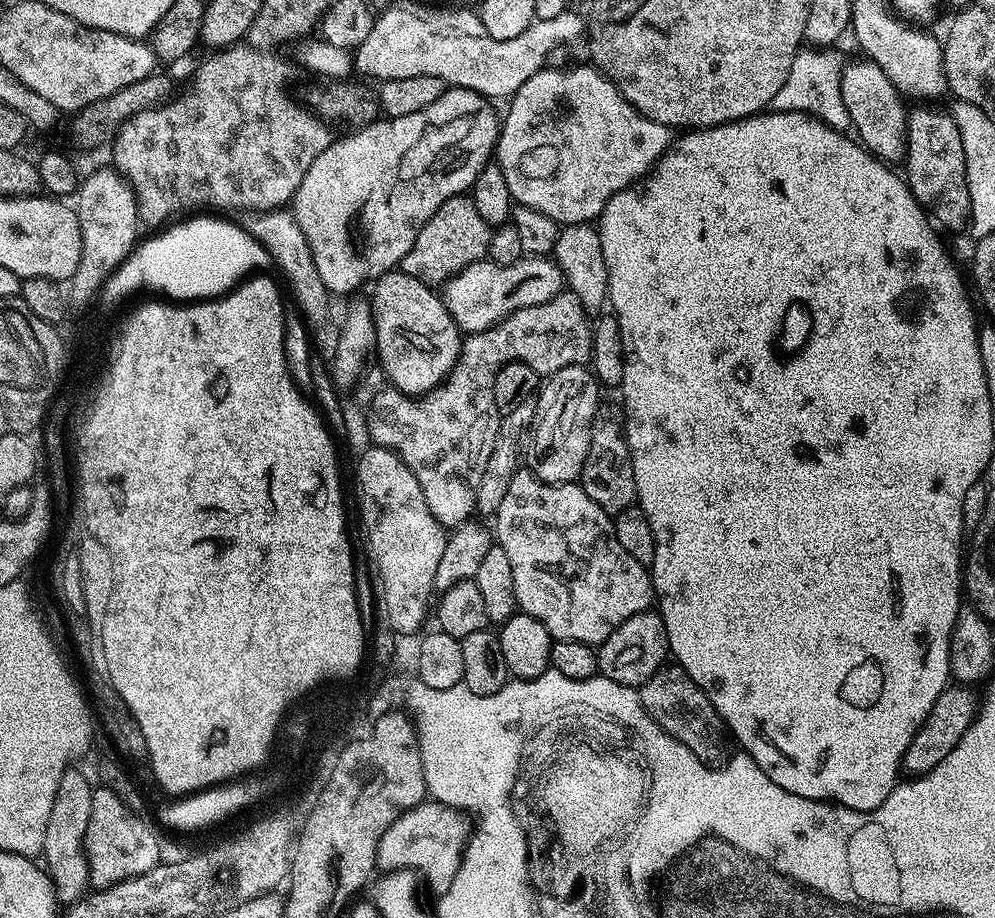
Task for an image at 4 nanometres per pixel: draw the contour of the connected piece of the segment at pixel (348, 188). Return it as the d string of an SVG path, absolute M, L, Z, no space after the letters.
M449 87L440 96L437 103L426 106L426 110L418 110L418 114L406 114L405 116L393 116L375 120L373 124L367 124L362 129L349 131L349 136L333 139L332 145L310 165L306 170L306 178L298 186L295 196L290 201L290 211L296 217L298 226L302 226L302 232L306 234L306 242L310 242L310 250L314 254L314 266L318 266L318 274L322 274L322 282L326 282L329 293L348 292L355 293L363 284L371 285L380 279L385 272L393 271L399 265L400 259L407 254L410 246L414 246L414 238L418 238L418 230L446 202L455 196L463 196L471 189L472 184L478 178L478 174L490 163L494 156L494 149L500 135L500 124L498 123L498 112L491 108L489 101L469 88Z

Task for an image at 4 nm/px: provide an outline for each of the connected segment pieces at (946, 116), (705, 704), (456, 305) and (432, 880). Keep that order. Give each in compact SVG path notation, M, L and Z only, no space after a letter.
M914 107L909 111L907 164L908 189L929 217L941 229L960 228L963 224L965 227L970 220L966 154L962 150L962 134L958 134L951 111Z
M660 667L645 684L639 685L640 705L647 710L650 718L654 718L654 722L658 722L663 732L669 732L674 739L682 742L682 746L689 748L702 763L719 765L729 755L730 736L724 720L718 710L714 710L710 698L706 698L704 691L680 667L668 667Z
M523 255L518 262L510 266L495 264L493 260L485 258L474 262L466 270L453 276L447 284L443 285L442 296L461 333L471 334L493 328L495 324L500 324L515 312L526 310L526 306L538 306L542 302L550 302L552 298L559 295L565 284L564 275L560 272L556 261L548 256Z
M425 802L401 814L382 834L382 842L378 842L376 851L376 867L384 872L398 873L407 870L415 873L421 881L428 883L428 888L433 892L433 897L447 896L456 872L460 868L460 857L466 847L466 831L464 832L463 813L449 809L442 804Z

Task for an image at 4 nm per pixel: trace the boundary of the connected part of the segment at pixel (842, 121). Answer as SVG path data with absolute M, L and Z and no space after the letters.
M801 50L797 52L794 62L790 66L790 74L786 74L786 82L774 94L770 108L773 112L807 112L815 116L823 124L829 124L837 130L849 127L846 102L842 102L840 89L840 74L842 60L831 56L828 50Z

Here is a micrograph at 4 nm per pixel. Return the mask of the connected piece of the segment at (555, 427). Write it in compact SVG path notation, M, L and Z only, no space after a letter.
M583 364L566 366L558 370L554 377L556 384L556 397L548 404L548 409L541 411L538 416L538 423L534 428L536 441L532 444L532 464L530 471L542 482L547 484L570 484L579 481L582 474L582 466L586 462L586 454L590 450L590 434L592 433L592 423L594 414L602 403L602 385L592 374L591 367Z

